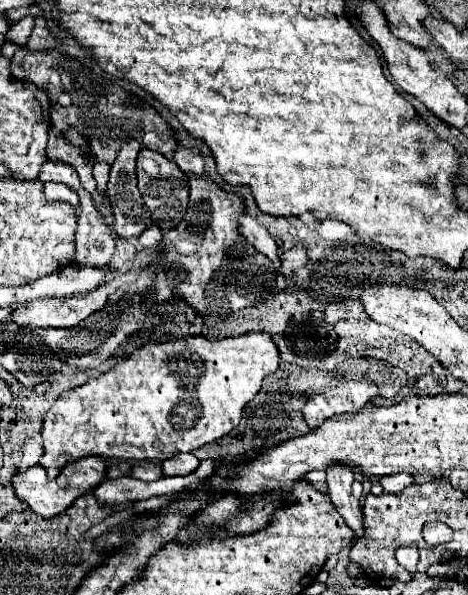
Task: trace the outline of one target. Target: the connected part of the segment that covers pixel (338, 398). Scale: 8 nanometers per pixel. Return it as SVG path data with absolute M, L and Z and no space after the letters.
M344 380L338 386L314 394L308 398L302 414L310 428L318 428L322 422L336 414L344 412L360 412L362 406L378 394L378 388L374 382L368 380Z

